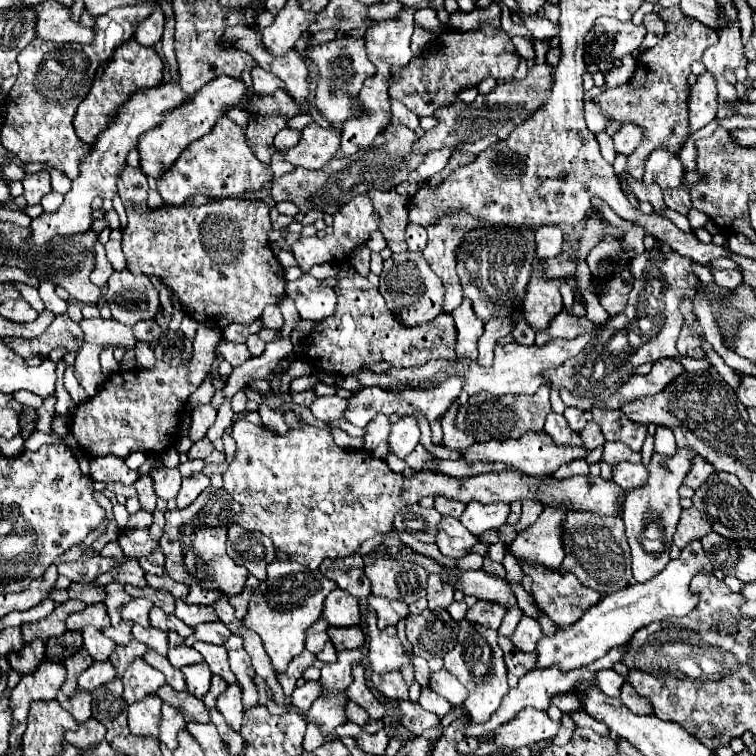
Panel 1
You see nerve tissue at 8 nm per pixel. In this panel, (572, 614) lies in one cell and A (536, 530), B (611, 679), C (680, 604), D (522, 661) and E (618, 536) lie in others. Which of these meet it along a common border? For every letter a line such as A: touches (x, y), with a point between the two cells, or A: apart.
A: touches (542, 566)
B: apart
C: touches (581, 616)
D: apart
E: touches (581, 582)

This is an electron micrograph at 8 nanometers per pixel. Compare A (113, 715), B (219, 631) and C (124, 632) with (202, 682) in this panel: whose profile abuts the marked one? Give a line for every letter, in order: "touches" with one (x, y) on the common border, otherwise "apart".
A: apart
B: apart
C: apart

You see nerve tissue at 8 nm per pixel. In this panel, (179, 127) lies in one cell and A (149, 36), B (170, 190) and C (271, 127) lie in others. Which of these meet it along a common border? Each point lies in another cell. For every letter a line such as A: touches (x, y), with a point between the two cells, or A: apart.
A: apart
B: touches (188, 145)
C: touches (270, 115)

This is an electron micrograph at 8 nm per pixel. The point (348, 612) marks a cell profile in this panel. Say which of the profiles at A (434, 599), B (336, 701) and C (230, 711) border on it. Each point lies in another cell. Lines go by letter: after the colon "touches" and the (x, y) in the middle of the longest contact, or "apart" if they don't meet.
A: apart
B: apart
C: apart

